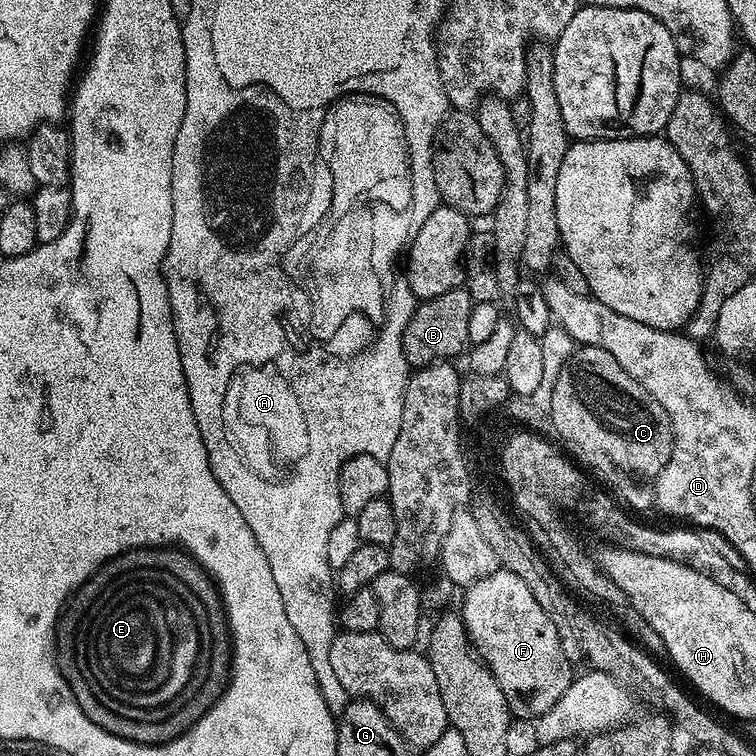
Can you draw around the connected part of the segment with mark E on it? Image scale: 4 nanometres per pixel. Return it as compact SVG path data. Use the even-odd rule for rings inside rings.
M193 567L192 588L172 572L128 572L104 593L92 628L76 632L77 668L63 669L82 714L102 730L135 744L167 744L193 728L230 683L232 642L224 605L203 568Z

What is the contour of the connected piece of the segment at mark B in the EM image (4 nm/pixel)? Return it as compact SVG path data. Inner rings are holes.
M464 286L454 290L446 290L446 294L438 294L438 298L430 298L417 303L416 312L410 318L409 325L406 326L405 336L402 338L402 350L408 365L413 369L425 368L428 364L451 361L456 358L452 356L460 356L464 351L465 355L470 348L470 333L466 331L466 326L470 323L470 310L473 303L471 294Z

